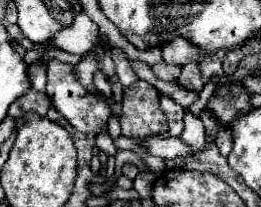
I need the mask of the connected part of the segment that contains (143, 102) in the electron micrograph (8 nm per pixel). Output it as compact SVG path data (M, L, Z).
M148 83L144 89L126 89L122 95L122 135L124 137L152 137L162 135L168 129L166 117L158 105L158 89Z

